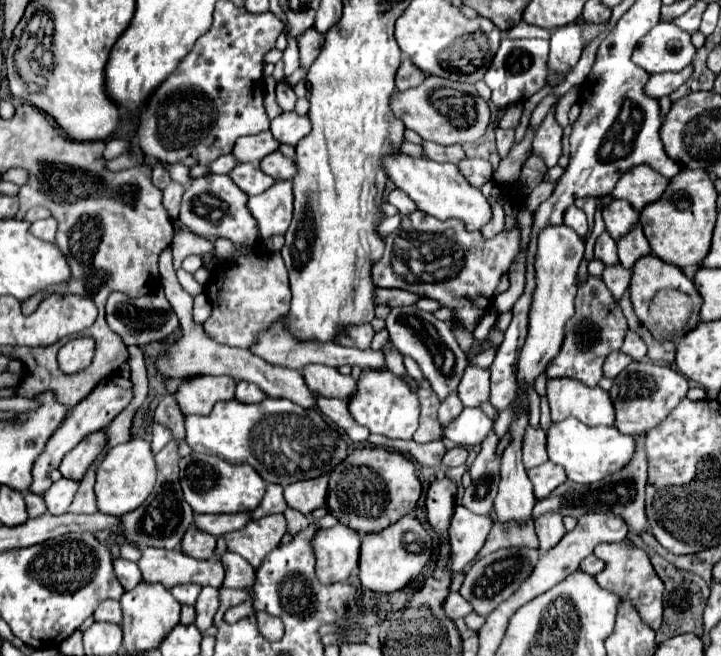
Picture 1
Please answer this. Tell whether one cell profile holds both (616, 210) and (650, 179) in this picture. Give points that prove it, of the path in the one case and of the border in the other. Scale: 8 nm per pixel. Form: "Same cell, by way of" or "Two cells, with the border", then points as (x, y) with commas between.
Two cells, with the border (614, 199), (627, 200), (634, 207), (634, 210), (637, 210), (639, 213)

